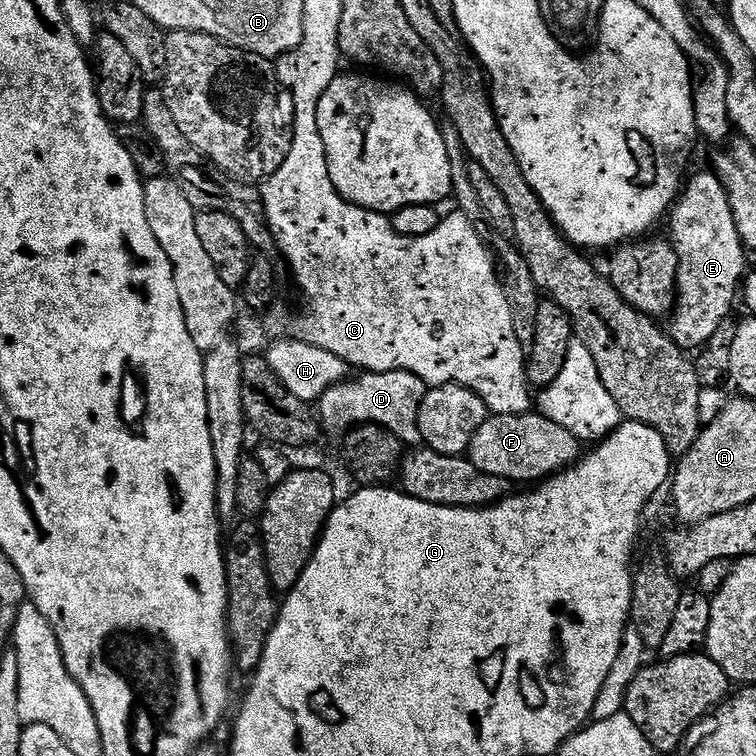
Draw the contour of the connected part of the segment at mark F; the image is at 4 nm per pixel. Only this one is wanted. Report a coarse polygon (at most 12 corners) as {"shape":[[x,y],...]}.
{"shape":[[541,414],[489,415],[466,453],[509,482],[543,482],[582,441]]}

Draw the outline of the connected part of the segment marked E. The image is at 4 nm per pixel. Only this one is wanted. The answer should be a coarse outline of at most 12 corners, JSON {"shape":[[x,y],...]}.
{"shape":[[710,170],[670,209],[670,335],[685,350],[733,315],[746,245]]}

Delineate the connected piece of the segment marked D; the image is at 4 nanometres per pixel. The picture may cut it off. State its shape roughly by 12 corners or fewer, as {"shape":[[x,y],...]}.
{"shape":[[364,372],[318,401],[323,431],[376,424],[421,443],[429,385],[409,372]]}

